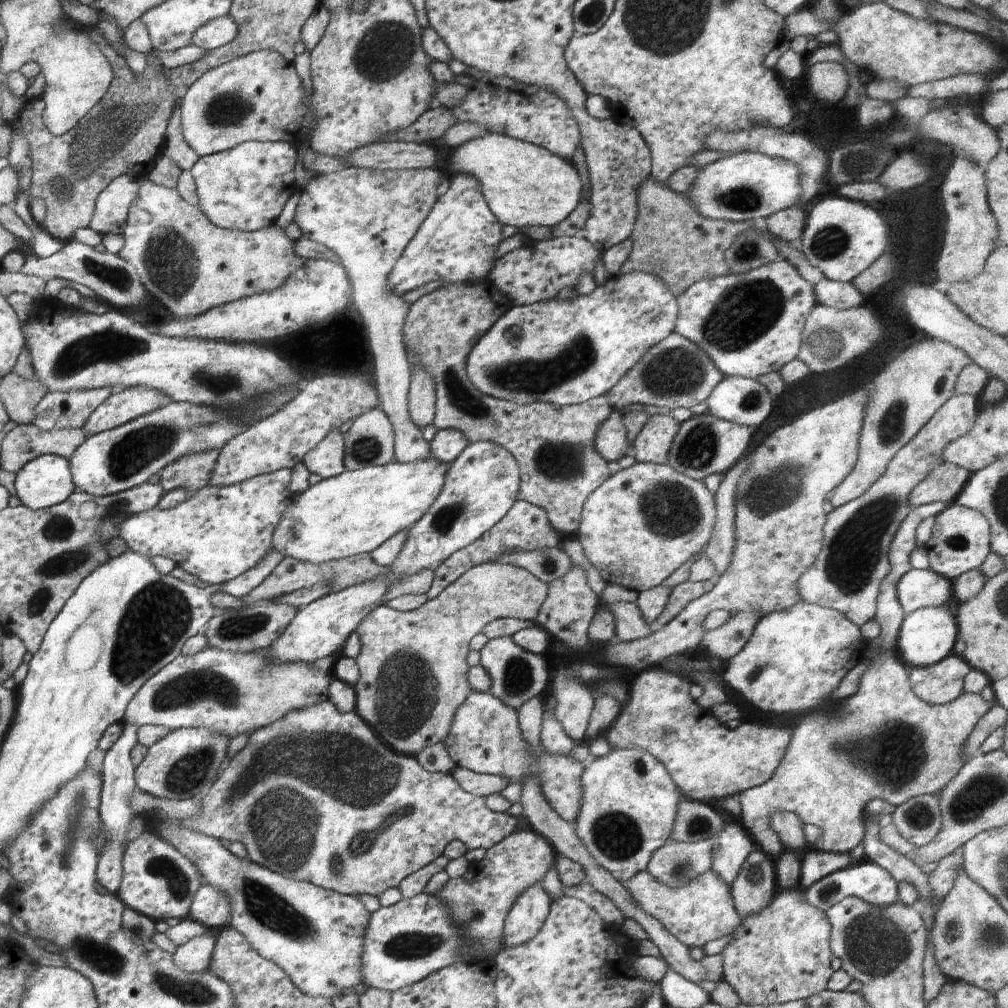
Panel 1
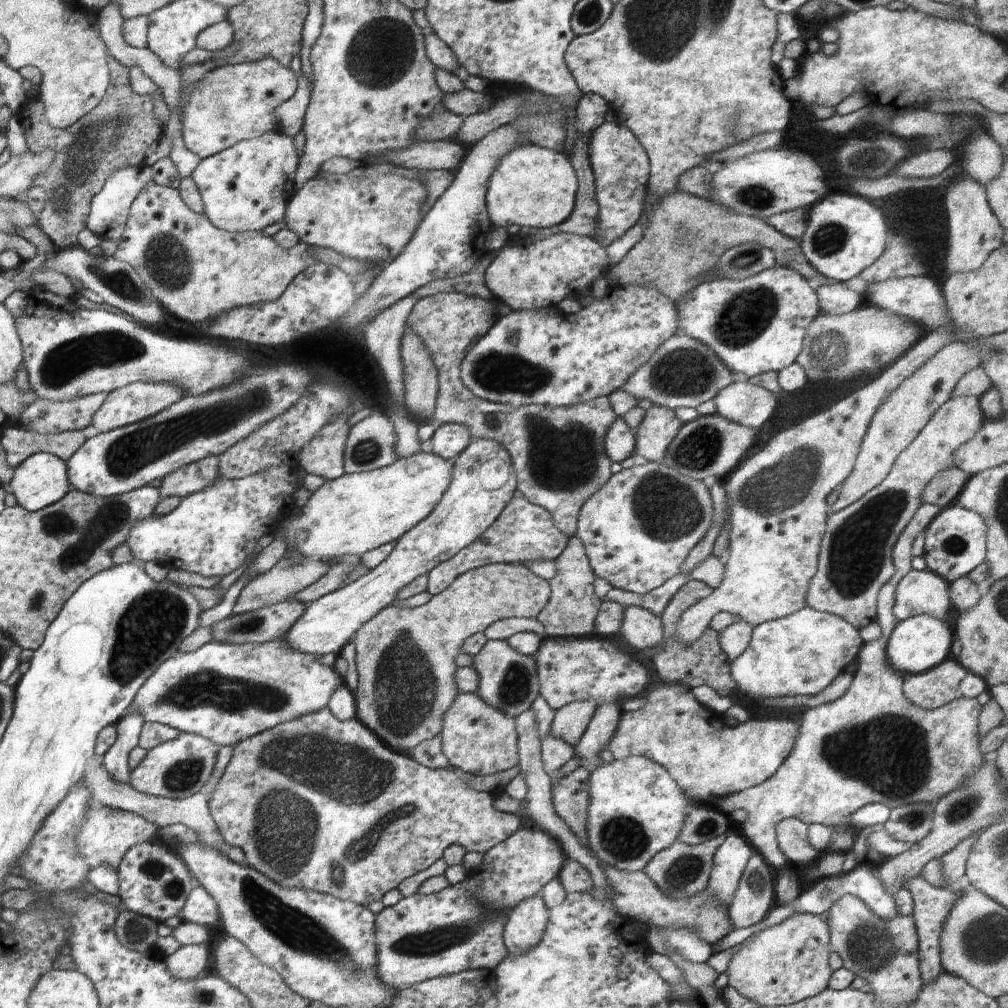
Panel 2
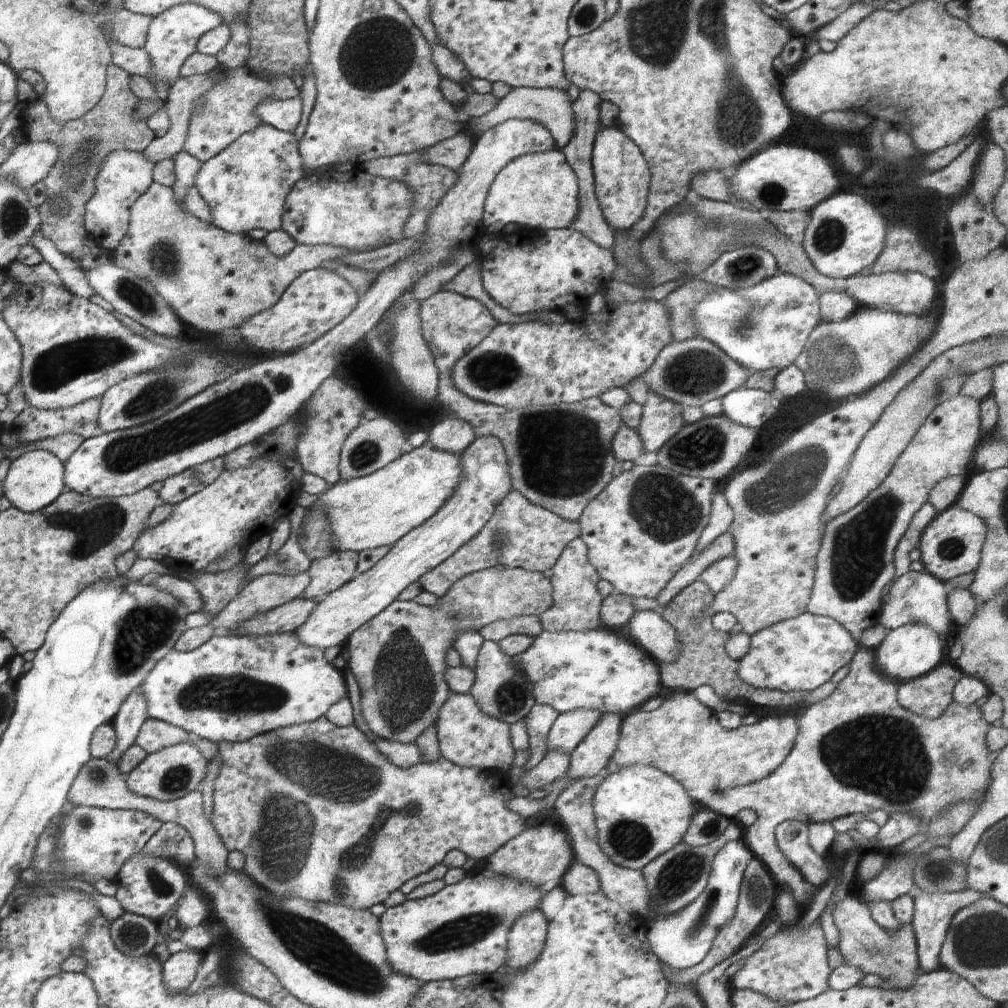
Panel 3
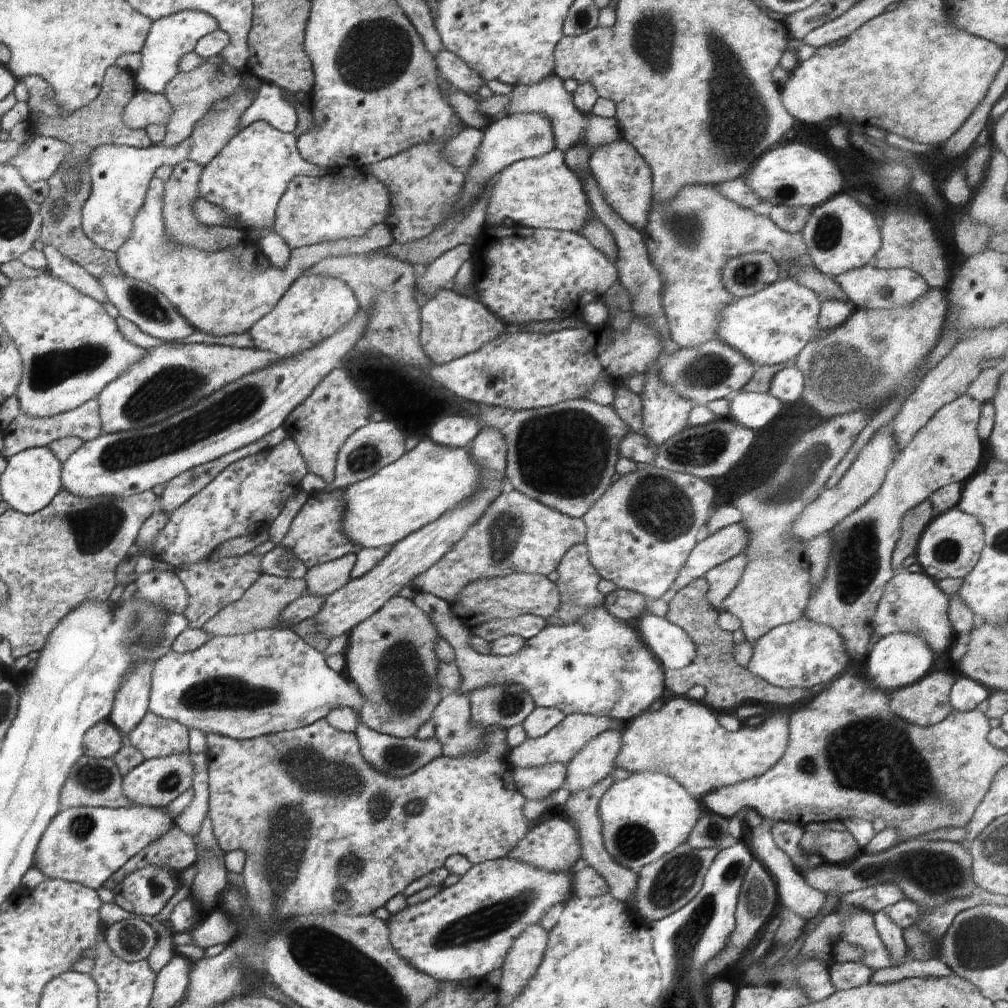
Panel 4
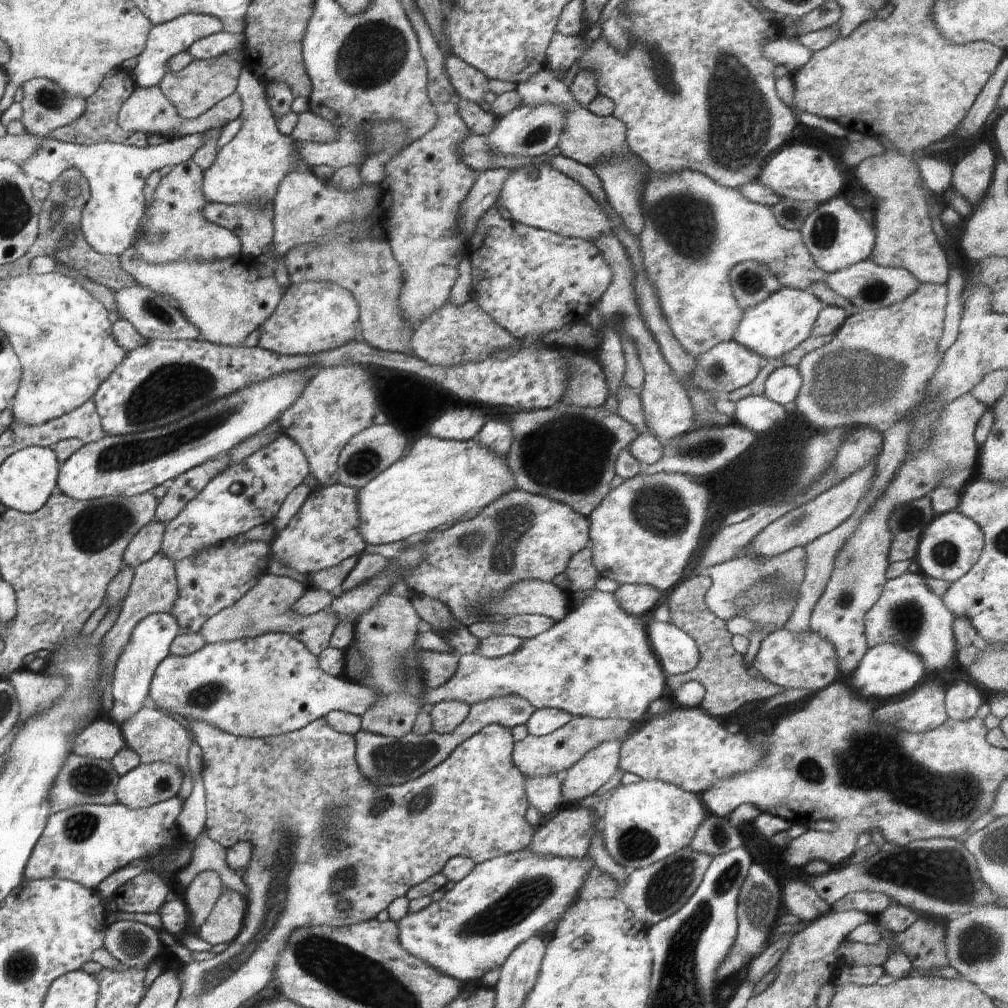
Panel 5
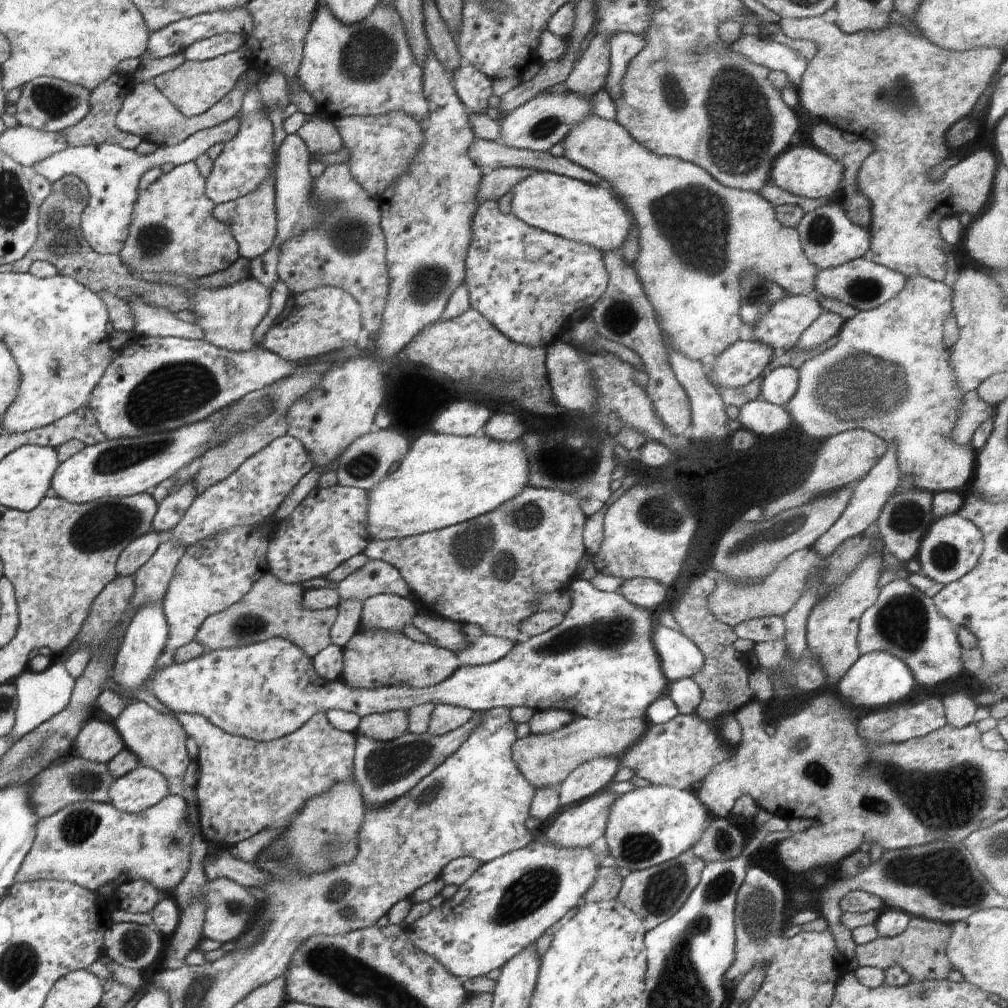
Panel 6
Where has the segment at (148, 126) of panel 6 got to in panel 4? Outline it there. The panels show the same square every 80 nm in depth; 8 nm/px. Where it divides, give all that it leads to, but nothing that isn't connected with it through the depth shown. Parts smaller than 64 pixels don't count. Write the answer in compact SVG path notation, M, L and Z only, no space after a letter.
M141 90L124 112L124 122L132 129L146 129L150 124L167 125L174 109L164 93Z

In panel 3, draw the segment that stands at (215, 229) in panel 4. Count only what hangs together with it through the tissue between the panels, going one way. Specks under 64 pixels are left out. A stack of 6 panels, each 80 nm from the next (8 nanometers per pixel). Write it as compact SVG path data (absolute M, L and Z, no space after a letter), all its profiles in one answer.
M182 150L173 156L175 162L175 181L171 186L175 199L180 201L183 206L183 200L187 193L195 188L197 176L202 168L202 162L196 157L190 156Z

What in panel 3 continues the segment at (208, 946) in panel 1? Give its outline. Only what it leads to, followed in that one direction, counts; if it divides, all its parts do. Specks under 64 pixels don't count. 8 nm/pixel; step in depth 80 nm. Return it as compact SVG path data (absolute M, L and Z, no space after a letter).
M186 949L171 954L163 964L163 983L170 993L184 993L194 982L196 972L202 964L204 952Z

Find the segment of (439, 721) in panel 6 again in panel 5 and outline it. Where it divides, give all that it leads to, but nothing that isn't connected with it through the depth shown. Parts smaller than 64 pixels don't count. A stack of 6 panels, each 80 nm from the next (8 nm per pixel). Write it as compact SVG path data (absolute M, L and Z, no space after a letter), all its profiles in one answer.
M442 701L428 708L432 721L432 731L441 735L451 733L461 722L464 722L470 706L458 701Z

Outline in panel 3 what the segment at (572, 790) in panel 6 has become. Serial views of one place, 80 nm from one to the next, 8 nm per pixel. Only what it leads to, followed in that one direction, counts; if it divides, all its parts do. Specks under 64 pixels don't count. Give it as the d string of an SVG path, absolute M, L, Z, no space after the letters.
M613 713L603 714L601 721L569 754L568 782L593 777L600 771L606 771L608 762L618 748L621 719Z

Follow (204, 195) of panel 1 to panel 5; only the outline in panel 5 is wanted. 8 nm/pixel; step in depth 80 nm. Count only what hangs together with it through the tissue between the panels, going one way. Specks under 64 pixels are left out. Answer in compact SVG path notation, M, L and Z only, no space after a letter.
M243 68L238 77L237 89L238 96L241 98L242 116L240 130L236 136L217 152L212 166L204 171L203 175L203 192L210 203L240 204L249 203L250 201L268 201L276 194L280 181L290 172L297 163L295 151L293 150L293 140L291 135L283 135L277 127L273 113L266 102L265 97L266 81L259 79L249 69Z

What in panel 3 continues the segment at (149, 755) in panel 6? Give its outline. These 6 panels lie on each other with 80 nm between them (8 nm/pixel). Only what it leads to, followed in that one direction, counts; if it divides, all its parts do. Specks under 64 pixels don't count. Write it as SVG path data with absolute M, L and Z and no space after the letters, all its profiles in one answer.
M146 719L140 727L133 744L138 745L147 754L174 747L192 740L185 728L158 720Z

